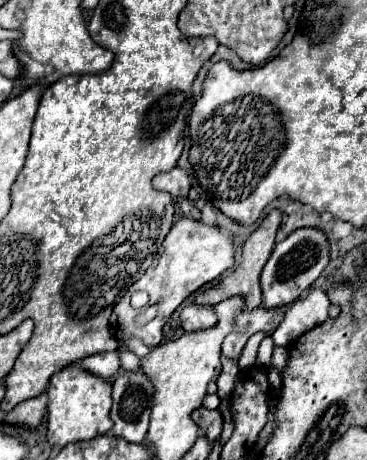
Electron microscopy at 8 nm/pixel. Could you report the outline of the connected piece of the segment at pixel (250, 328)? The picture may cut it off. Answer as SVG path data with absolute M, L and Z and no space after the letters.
M279 308L279 310L253 310L253 312L243 312L239 316L235 316L235 326L229 332L229 336L223 340L223 356L229 358L237 358L243 350L243 346L247 344L247 340L255 334L255 332L269 332L275 330L283 316L285 316L287 308Z

